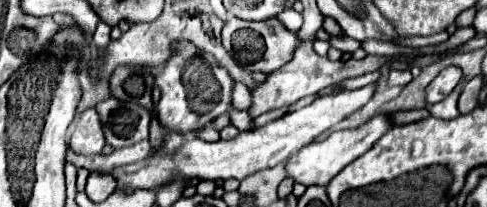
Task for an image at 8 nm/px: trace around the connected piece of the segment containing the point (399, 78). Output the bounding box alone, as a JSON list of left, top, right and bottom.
[389,70,413,88]

